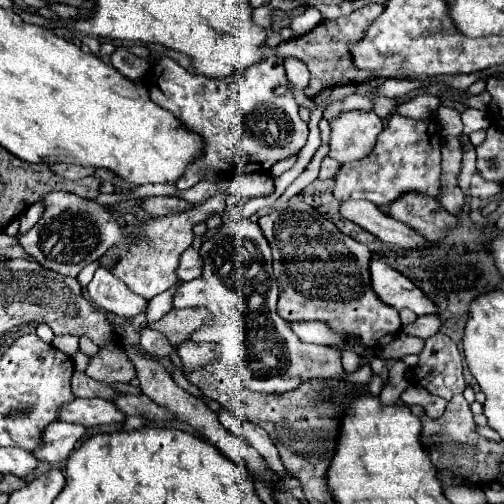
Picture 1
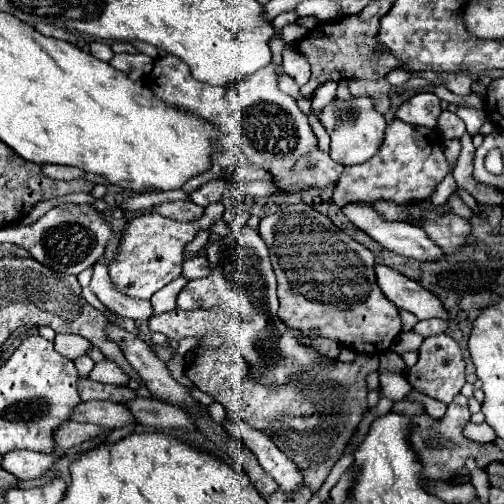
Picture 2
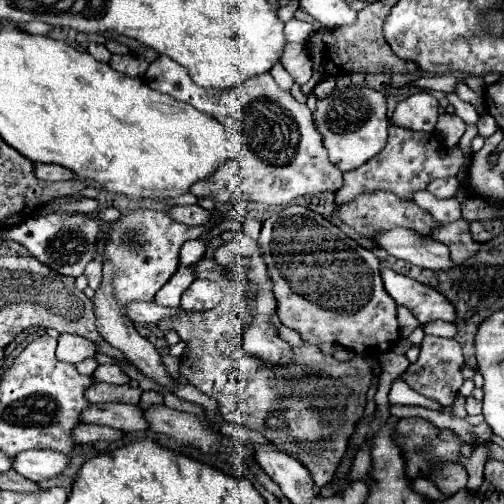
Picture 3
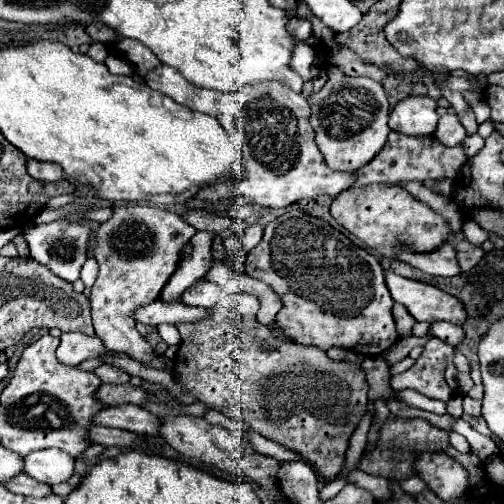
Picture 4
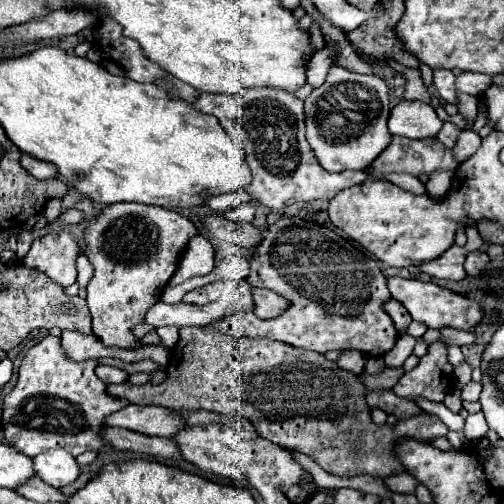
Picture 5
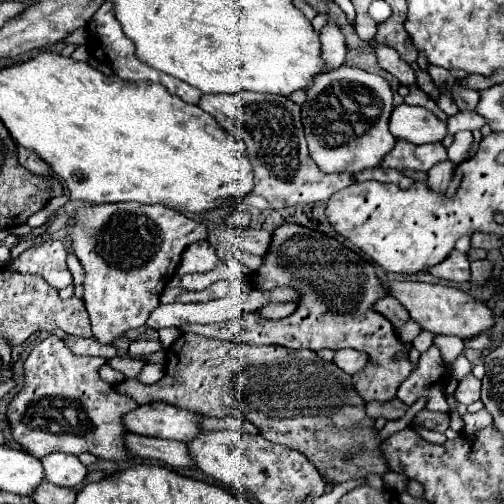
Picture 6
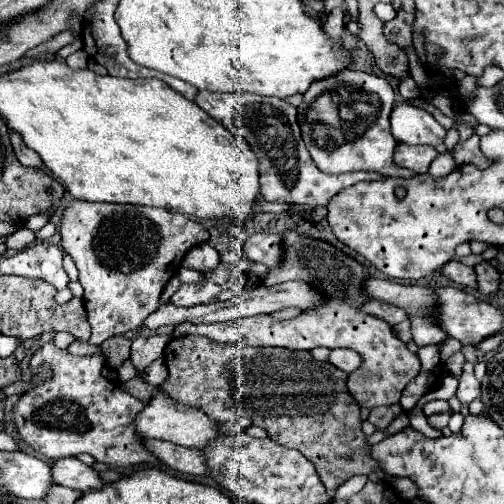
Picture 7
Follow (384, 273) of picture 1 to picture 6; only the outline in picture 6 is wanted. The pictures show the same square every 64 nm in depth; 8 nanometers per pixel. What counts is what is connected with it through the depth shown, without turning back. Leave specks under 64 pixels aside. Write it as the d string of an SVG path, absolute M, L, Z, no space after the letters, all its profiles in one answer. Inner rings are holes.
M392 280L390 284L392 296L410 312L412 320L416 320L424 330L436 334L454 334L458 338L470 338L492 326L492 312L484 302L474 300L466 292L458 288L448 288L442 284L428 282L408 282L408 280Z

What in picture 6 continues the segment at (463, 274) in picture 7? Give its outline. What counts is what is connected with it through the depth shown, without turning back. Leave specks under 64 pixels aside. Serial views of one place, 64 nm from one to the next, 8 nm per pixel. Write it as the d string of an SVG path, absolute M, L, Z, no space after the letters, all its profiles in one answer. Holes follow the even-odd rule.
M452 250L450 256L446 256L446 260L428 268L428 272L436 278L444 278L444 280L452 280L452 282L466 282L466 280L470 280L468 264L470 264L468 252L464 254L464 252Z

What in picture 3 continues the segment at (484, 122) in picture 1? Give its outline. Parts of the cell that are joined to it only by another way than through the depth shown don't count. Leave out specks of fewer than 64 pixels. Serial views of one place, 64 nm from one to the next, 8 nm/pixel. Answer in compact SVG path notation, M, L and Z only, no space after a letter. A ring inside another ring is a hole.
M450 94L448 100L450 100L450 104L454 106L454 112L456 112L468 126L476 126L476 124L478 124L480 114L478 114L478 110L476 110L472 104L460 100L456 94Z

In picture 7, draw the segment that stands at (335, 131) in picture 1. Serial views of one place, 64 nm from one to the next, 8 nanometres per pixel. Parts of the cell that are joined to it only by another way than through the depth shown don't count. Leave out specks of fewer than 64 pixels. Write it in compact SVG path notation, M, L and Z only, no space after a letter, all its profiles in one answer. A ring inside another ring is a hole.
M346 68L334 76L314 80L312 86L304 92L304 102L298 106L298 120L300 120L300 128L302 128L302 138L306 142L306 148L312 156L312 160L316 162L316 166L326 174L376 170L389 177L410 178L415 176L416 173L412 170L392 164L392 154L396 148L396 140L390 134L392 108L394 108L394 90L386 78L380 78L376 74L366 74L366 72ZM336 96L340 96L340 98L336 98ZM338 100L340 100L340 106L332 104ZM330 112L340 112L338 120L336 120L336 116L330 118ZM316 126L336 128L338 134L336 136L326 134L326 144L320 146L314 136Z

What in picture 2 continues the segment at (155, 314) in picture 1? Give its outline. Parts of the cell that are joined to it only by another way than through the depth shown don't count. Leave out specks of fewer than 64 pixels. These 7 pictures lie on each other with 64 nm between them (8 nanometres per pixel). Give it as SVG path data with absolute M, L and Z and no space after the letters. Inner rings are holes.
M178 276L172 284L164 286L162 290L158 290L158 292L152 296L150 302L152 302L152 308L154 308L154 314L156 314L156 316L176 308L176 296L178 296L178 292L186 286L186 282L188 282L188 280L186 280L184 276Z

